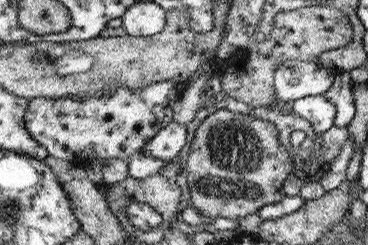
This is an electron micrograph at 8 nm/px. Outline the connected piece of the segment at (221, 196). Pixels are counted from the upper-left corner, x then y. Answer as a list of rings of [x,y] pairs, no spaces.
[[[220,108],[206,116],[195,131],[188,150],[185,171],[187,171],[187,187],[192,207],[210,220],[218,217],[243,219],[247,215],[257,213],[264,205],[277,203],[285,197],[283,183],[293,169],[291,155],[279,147],[279,137],[274,123],[268,120],[253,119],[243,112],[233,112]]]

